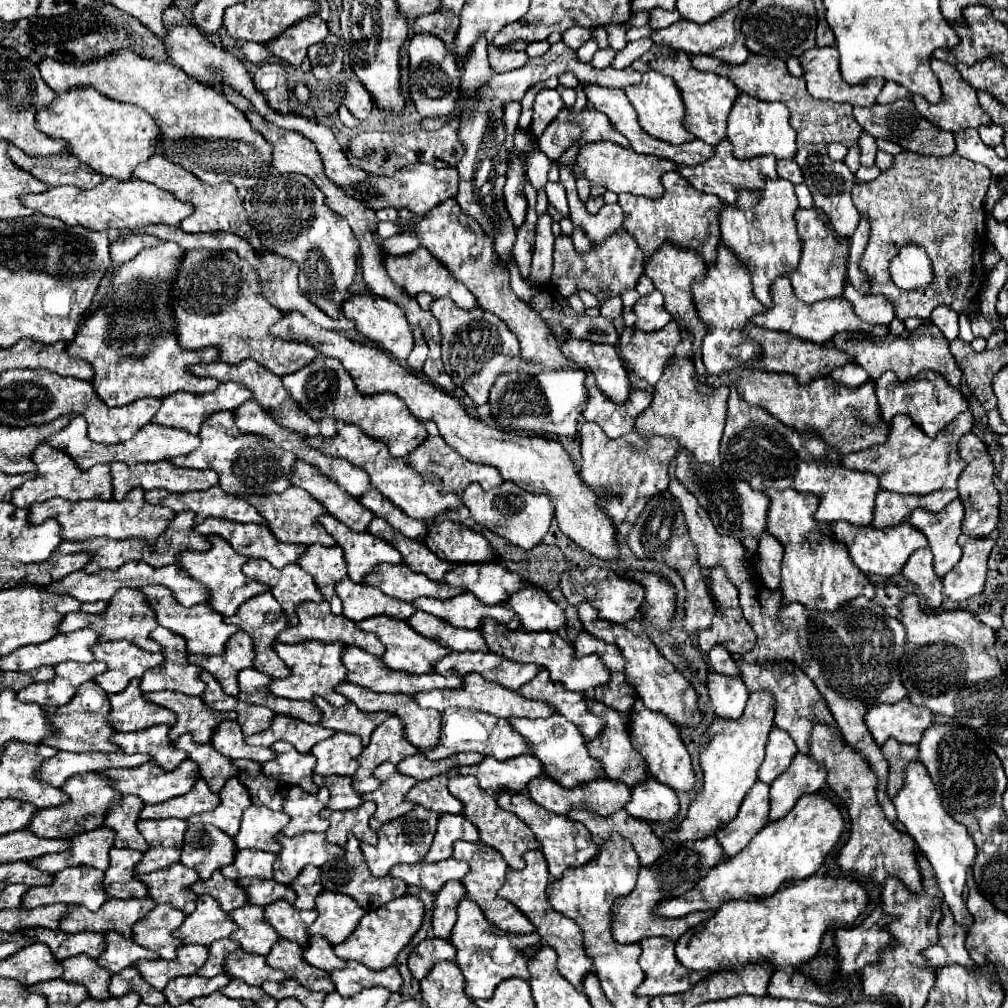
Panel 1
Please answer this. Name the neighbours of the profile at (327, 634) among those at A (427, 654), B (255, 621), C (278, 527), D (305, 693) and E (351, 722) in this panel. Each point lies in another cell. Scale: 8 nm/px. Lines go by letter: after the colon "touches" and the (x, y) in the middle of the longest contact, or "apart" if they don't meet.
A: touches (377, 637)
B: touches (281, 632)
C: apart
D: touches (312, 640)
E: apart

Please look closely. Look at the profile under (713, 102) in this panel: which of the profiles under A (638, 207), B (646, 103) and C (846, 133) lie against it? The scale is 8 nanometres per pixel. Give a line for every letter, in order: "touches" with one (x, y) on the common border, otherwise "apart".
A: apart
B: touches (681, 96)
C: touches (715, 73)

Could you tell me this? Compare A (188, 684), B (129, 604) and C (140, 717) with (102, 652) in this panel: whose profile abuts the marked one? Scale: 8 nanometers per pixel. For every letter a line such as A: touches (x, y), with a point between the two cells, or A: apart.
A: touches (157, 666)
B: touches (127, 641)
C: touches (126, 687)

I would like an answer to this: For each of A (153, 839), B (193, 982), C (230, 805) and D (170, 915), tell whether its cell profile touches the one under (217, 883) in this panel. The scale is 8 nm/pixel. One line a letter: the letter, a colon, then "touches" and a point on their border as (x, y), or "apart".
A: apart
B: apart
C: apart
D: apart

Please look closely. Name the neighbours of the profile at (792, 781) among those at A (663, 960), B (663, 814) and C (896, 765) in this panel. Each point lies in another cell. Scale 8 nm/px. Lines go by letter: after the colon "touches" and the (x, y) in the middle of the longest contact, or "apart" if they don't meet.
A: apart
B: apart
C: apart

